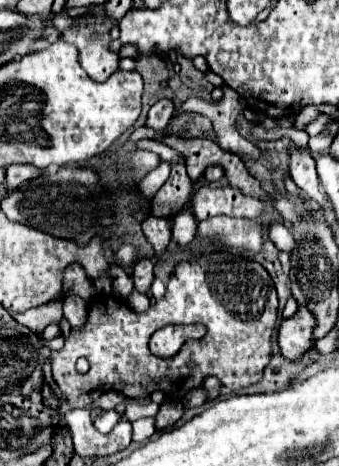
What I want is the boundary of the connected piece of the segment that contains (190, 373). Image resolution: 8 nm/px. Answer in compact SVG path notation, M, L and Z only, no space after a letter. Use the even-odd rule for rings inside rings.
M226 251L212 253L212 255L206 255L206 257L198 257L198 259L192 261L192 263L188 263L188 261L180 263L180 265L176 267L174 275L170 277L170 283L168 283L168 287L166 287L166 295L164 295L160 301L154 301L154 303L150 305L150 309L144 311L144 313L132 311L126 303L116 301L114 297L108 297L108 299L104 301L104 297L98 297L98 295L96 295L96 297L90 301L90 311L88 311L88 321L86 321L86 325L84 325L82 329L72 329L70 337L66 339L66 345L64 345L60 351L52 351L52 355L50 355L50 357L52 357L52 377L54 377L54 381L58 383L62 395L68 399L68 403L62 405L60 409L62 409L62 411L70 411L70 409L76 409L76 407L92 405L92 401L96 401L104 391L120 391L120 393L124 393L126 397L138 399L138 397L142 397L142 395L150 395L150 393L156 391L156 389L162 389L162 391L166 391L168 397L184 397L192 387L202 385L202 379L208 377L208 375L216 375L226 387L230 387L230 391L236 391L236 389L240 389L240 387L244 387L244 385L252 385L252 383L256 383L256 381L260 379L262 369L268 365L268 361L270 361L270 357L272 357L272 333L274 333L276 317L278 317L278 297L276 297L274 283L272 283L272 279L270 279L270 275L266 273L266 269L264 269L260 263L256 263L256 261L252 261L252 259L244 257L244 255L234 255L234 253L226 253ZM194 323L206 327L206 335L204 335L202 339L188 339L188 341L184 343L184 347L182 347L172 359L158 359L158 357L154 357L154 355L150 353L148 341L150 341L150 337L152 337L152 333L154 333L156 329L162 329L162 327L166 327L166 325L194 325ZM80 357L86 357L88 363L90 363L90 371L84 373L84 375L80 375L80 373L76 371L76 359L80 359Z

